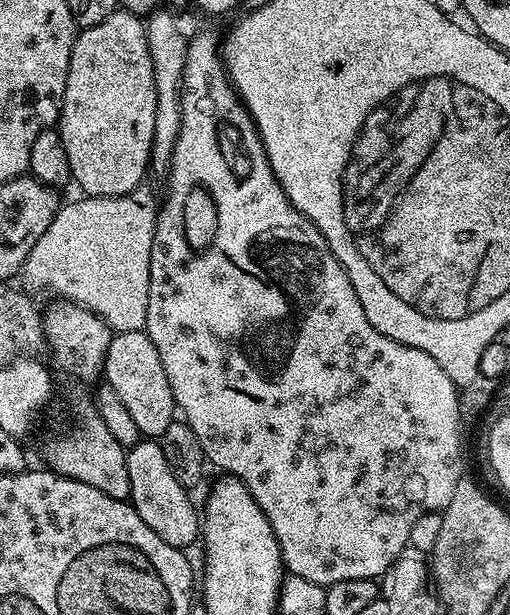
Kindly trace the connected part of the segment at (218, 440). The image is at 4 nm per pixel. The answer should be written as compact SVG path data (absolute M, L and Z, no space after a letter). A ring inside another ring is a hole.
M200 32L196 37L193 35L188 41L188 53L186 54L186 66L184 67L184 85L182 86L182 98L180 101L182 102L182 130L178 130L178 142L174 142L174 154L172 155L170 170L166 177L168 193L165 194L164 200L162 196L162 203L159 205L156 213L154 242L150 250L150 299L146 301L144 331L148 333L150 342L154 342L154 347L158 350L158 358L162 358L162 370L166 370L166 378L172 387L172 396L176 400L179 415L184 423L189 424L194 430L194 434L198 434L198 442L204 451L205 461L211 467L213 464L214 467L220 468L216 470L219 470L221 473L236 476L248 487L250 494L254 494L254 502L258 502L258 506L262 506L262 514L266 514L266 518L278 538L278 546L280 547L285 569L291 575L298 578L306 578L309 582L318 583L323 586L333 584L334 582L346 582L346 578L370 578L371 580L376 580L383 577L391 564L395 562L405 548L409 547L410 526L414 526L414 522L418 522L418 518L422 518L422 514L427 512L443 513L445 506L450 502L450 498L454 498L454 490L458 487L458 482L462 478L463 472L460 471L464 468L464 456L460 453L460 431L462 431L462 425L460 422L458 386L448 377L446 370L442 370L442 366L438 366L438 362L434 362L434 358L430 358L430 354L414 350L414 346L406 346L402 342L394 342L394 338L386 338L386 334L382 334L378 330L374 330L374 326L370 326L370 322L366 318L366 310L362 310L362 302L358 302L358 294L354 294L354 286L350 282L346 270L338 262L338 258L334 258L326 238L318 230L318 226L314 226L314 222L307 220L288 201L282 186L278 182L278 178L274 178L274 170L270 170L270 162L264 153L264 147L260 141L260 135L256 133L256 126L252 122L252 117L249 116L248 109L240 103L240 98L236 95L236 89L232 87L228 73L224 71L223 59L218 55L218 40L215 40L208 32ZM223 120L229 120L230 123L236 124L237 130L240 131L240 140L244 143L244 152L246 155L252 156L252 169L245 174L244 180L239 180L236 177L235 170L228 165L228 160L224 157L223 150L220 149L220 123ZM195 188L207 190L210 198L214 200L214 206L218 210L218 230L214 234L214 239L210 241L210 246L206 246L203 250L194 250L194 246L190 246L190 242L186 242L186 201L190 195L190 190Z

